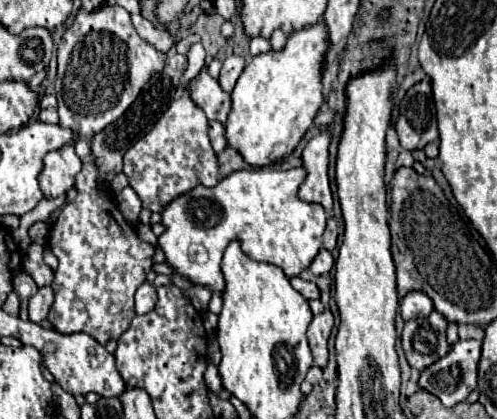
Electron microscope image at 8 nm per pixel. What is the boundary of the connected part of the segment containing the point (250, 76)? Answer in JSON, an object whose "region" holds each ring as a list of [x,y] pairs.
{"region":[[[323,18],[315,26],[307,26],[289,34],[285,46],[281,50],[269,50],[265,54],[253,56],[253,60],[245,66],[239,76],[235,90],[231,92],[233,108],[229,120],[225,122],[227,142],[249,162],[251,166],[269,166],[275,160],[293,152],[305,132],[313,126],[317,112],[325,102],[323,94],[323,70],[327,56],[327,26],[323,26]]]}

